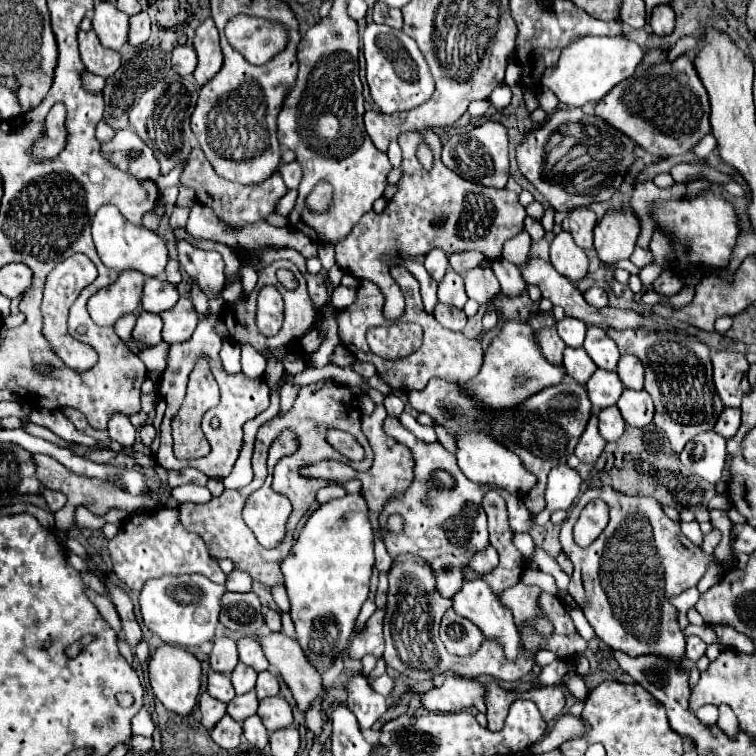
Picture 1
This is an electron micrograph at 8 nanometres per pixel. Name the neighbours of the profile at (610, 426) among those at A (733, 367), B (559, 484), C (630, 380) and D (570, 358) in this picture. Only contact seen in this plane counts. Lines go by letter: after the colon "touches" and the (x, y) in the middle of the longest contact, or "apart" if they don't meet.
A: apart
B: apart
C: apart
D: apart

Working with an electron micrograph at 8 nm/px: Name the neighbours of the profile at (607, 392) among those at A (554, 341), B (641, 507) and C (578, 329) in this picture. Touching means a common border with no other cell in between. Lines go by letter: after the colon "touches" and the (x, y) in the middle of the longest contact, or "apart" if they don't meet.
A: apart
B: apart
C: apart

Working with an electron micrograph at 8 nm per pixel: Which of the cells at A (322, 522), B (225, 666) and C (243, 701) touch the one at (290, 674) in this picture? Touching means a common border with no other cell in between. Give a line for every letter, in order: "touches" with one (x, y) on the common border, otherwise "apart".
A: touches (305, 656)
B: apart
C: apart

